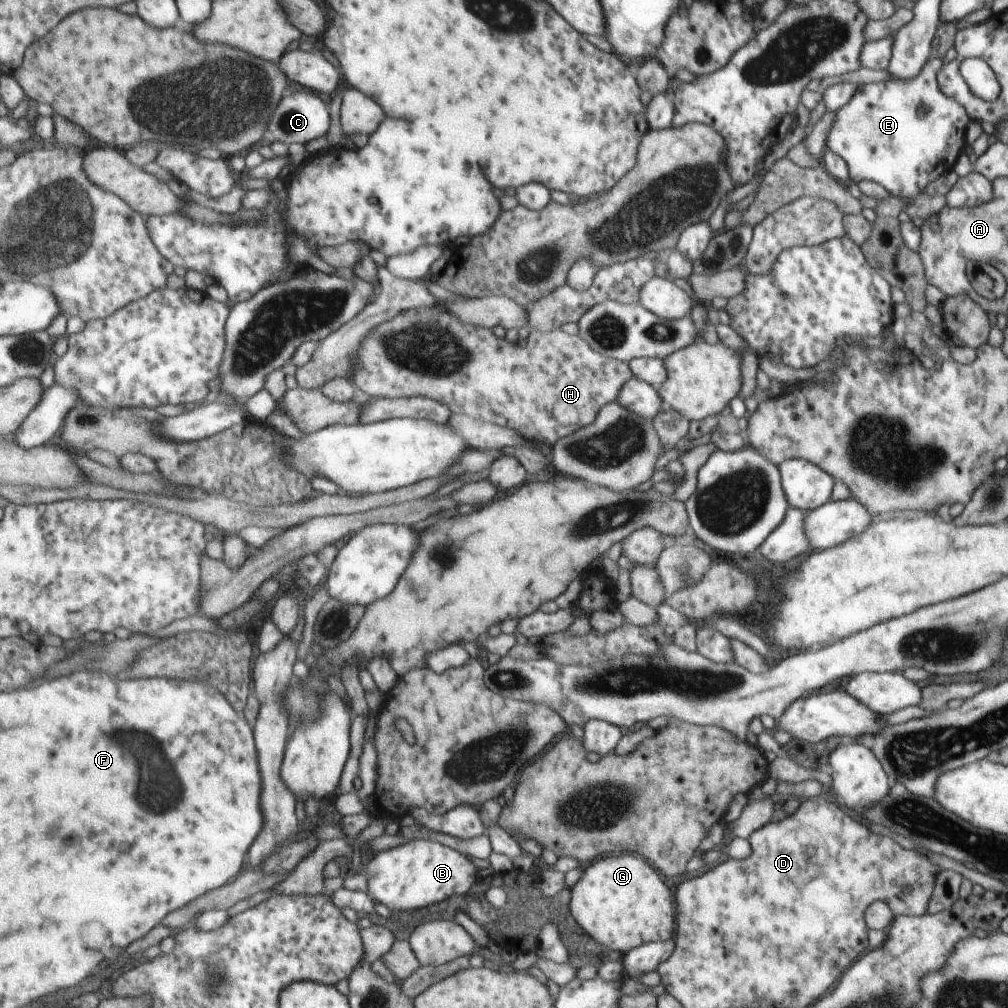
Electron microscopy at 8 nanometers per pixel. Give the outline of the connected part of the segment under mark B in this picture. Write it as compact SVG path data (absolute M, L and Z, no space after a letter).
M415 839L406 845L373 855L364 862L362 872L367 876L367 892L371 898L387 906L389 910L415 910L437 904L451 894L465 894L475 880L475 876L471 876L473 866L467 862L465 855L429 839Z

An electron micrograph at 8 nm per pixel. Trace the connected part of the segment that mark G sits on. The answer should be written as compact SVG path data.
M621 854L621 856L607 857L595 860L583 868L573 886L569 888L571 896L568 902L571 918L595 942L611 950L617 950L622 955L643 943L664 941L671 937L673 930L673 900L669 888L663 884L661 876L653 870L652 865L645 862L641 856L635 854Z

